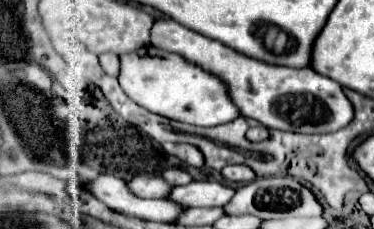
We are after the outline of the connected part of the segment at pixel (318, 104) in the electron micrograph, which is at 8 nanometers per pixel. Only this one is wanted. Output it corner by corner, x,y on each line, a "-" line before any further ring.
173,19
155,21
151,29
151,45
163,51
179,53
191,63
197,63
201,69
217,75
227,85
227,93
237,105
241,117
255,119
267,129
297,133
333,133
337,129
343,129
353,119
353,105
345,97
343,87
337,81
319,75
311,67
289,69
251,59
215,39
209,39
197,31
179,25

